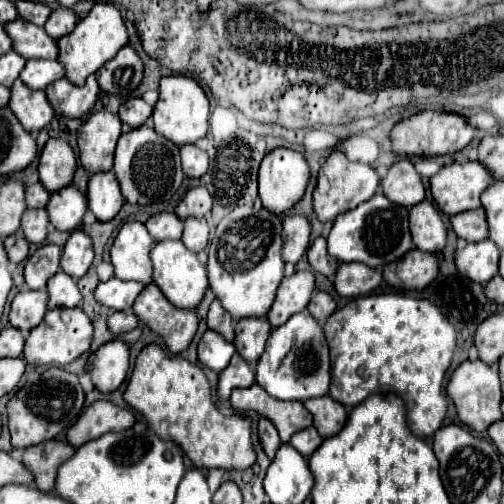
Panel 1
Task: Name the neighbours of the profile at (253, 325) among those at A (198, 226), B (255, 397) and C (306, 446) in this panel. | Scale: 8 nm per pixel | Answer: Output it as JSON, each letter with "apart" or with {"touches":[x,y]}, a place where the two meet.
{"A":"apart","B":"apart","C":"apart"}

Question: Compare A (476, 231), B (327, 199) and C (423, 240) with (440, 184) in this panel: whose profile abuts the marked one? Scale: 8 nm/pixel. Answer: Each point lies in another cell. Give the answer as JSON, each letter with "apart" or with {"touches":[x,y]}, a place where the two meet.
{"A":{"touches":[465,211]},"B":"apart","C":{"touches":[436,207]}}

